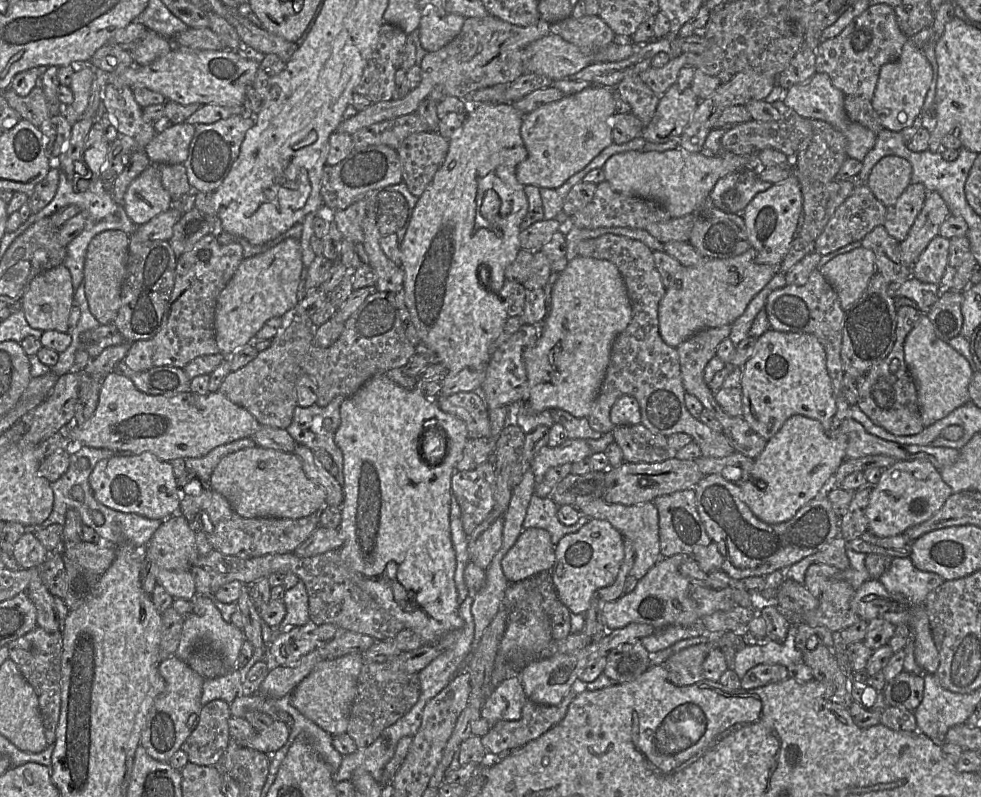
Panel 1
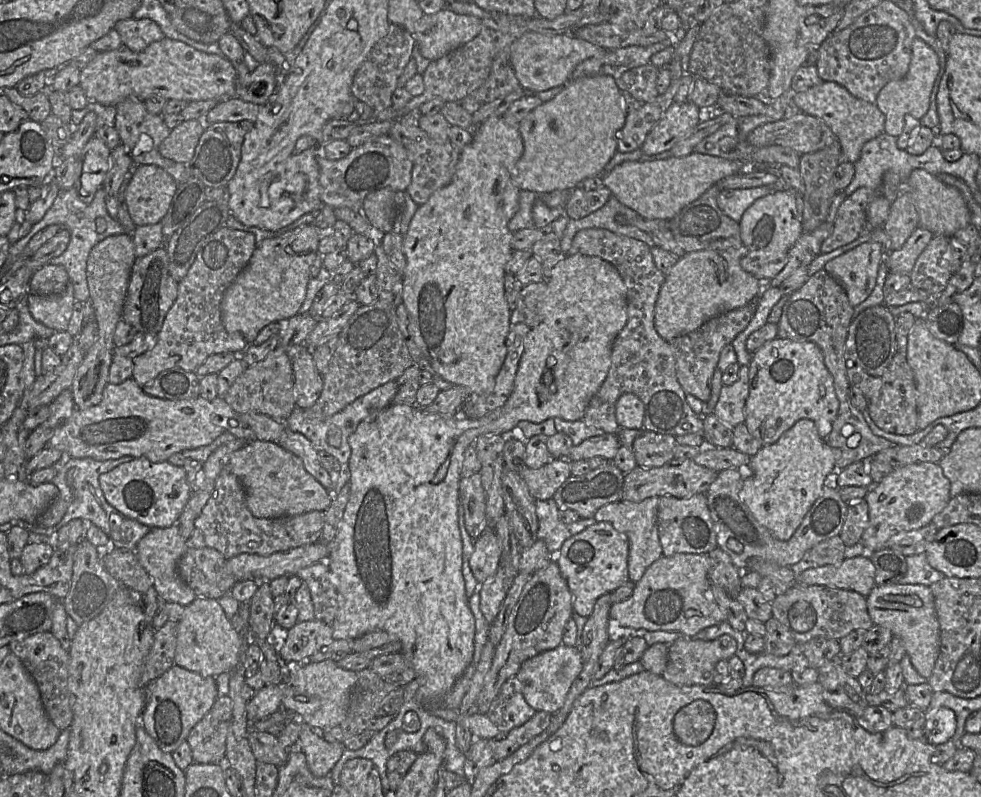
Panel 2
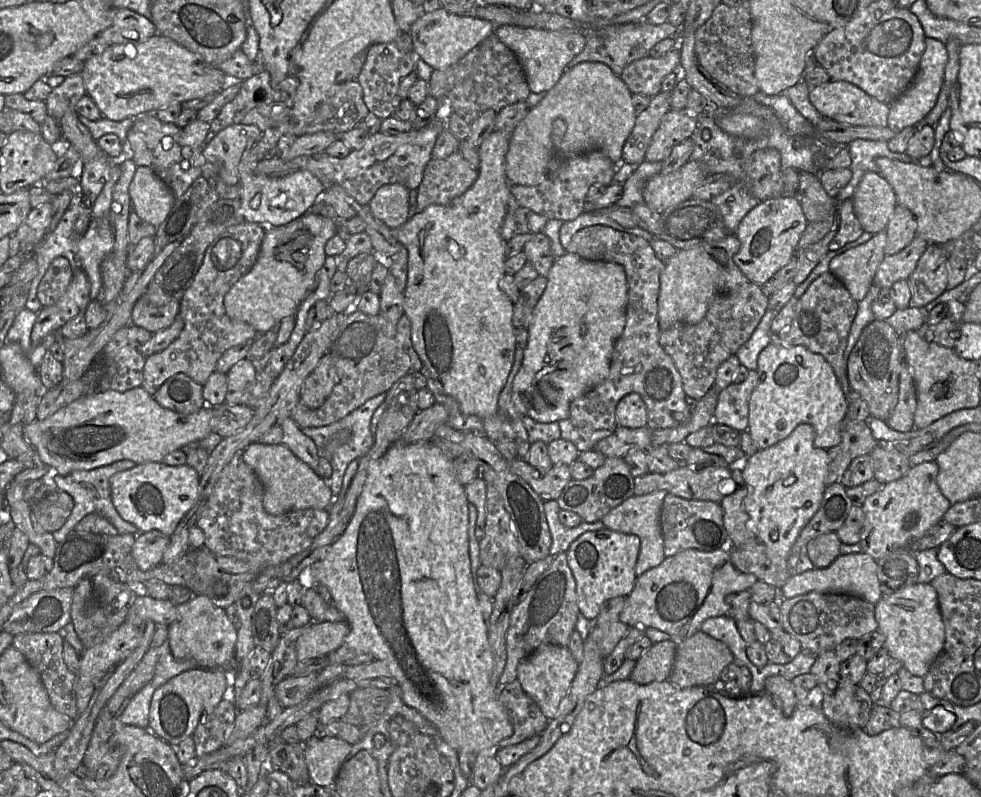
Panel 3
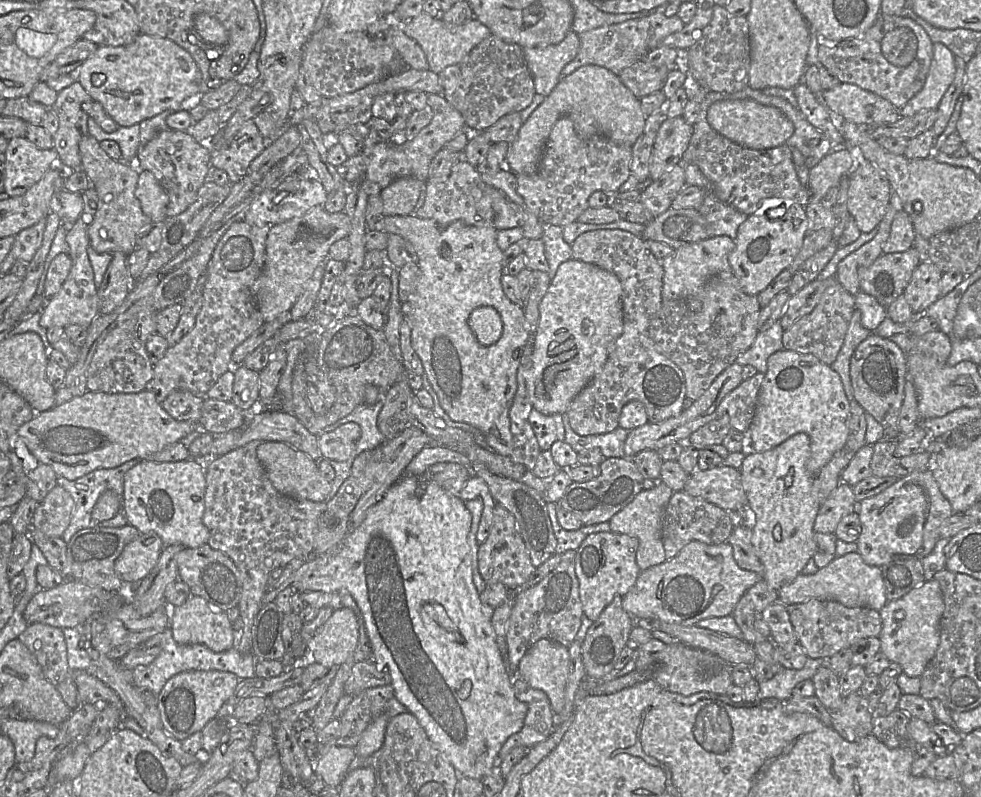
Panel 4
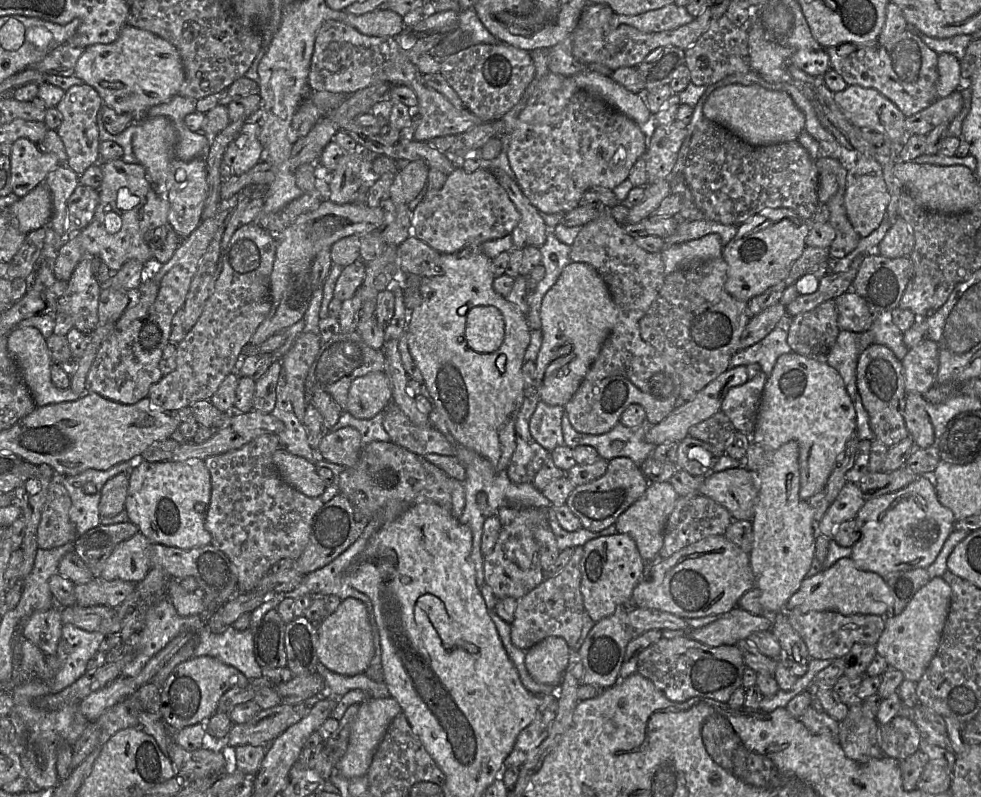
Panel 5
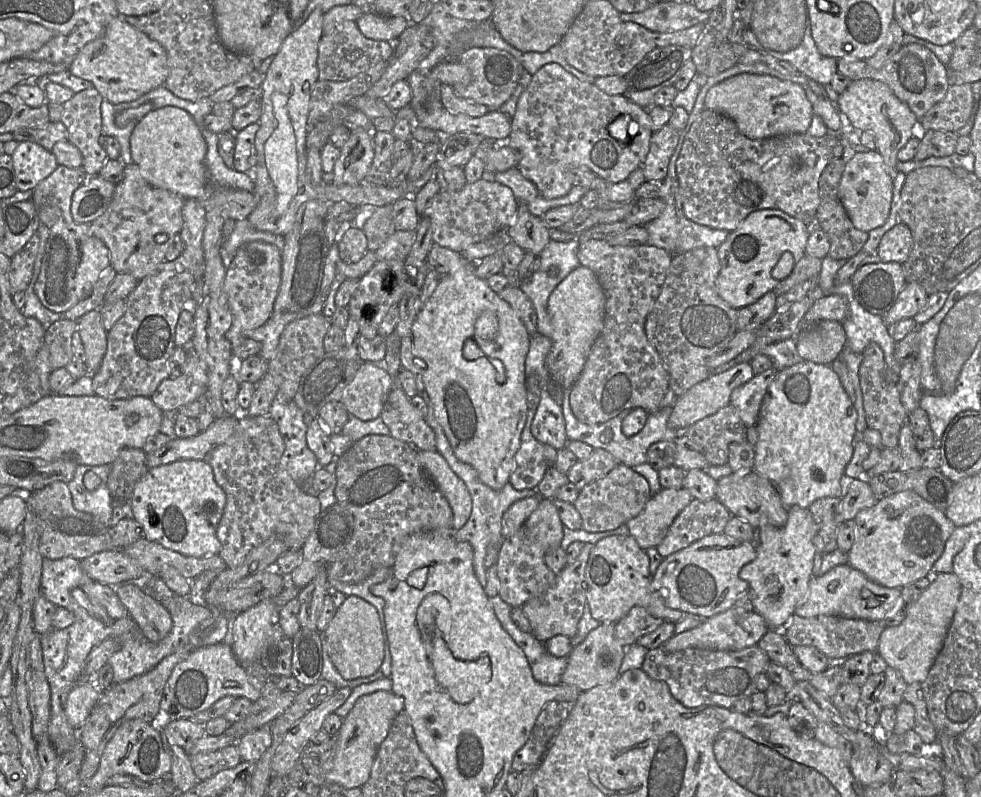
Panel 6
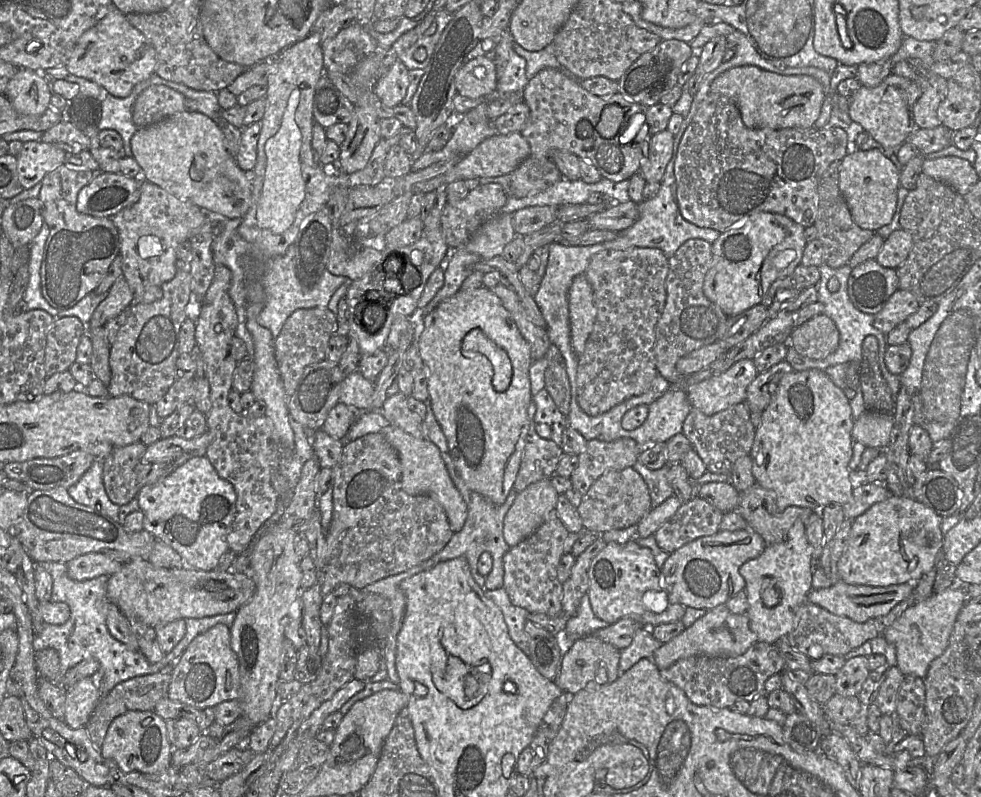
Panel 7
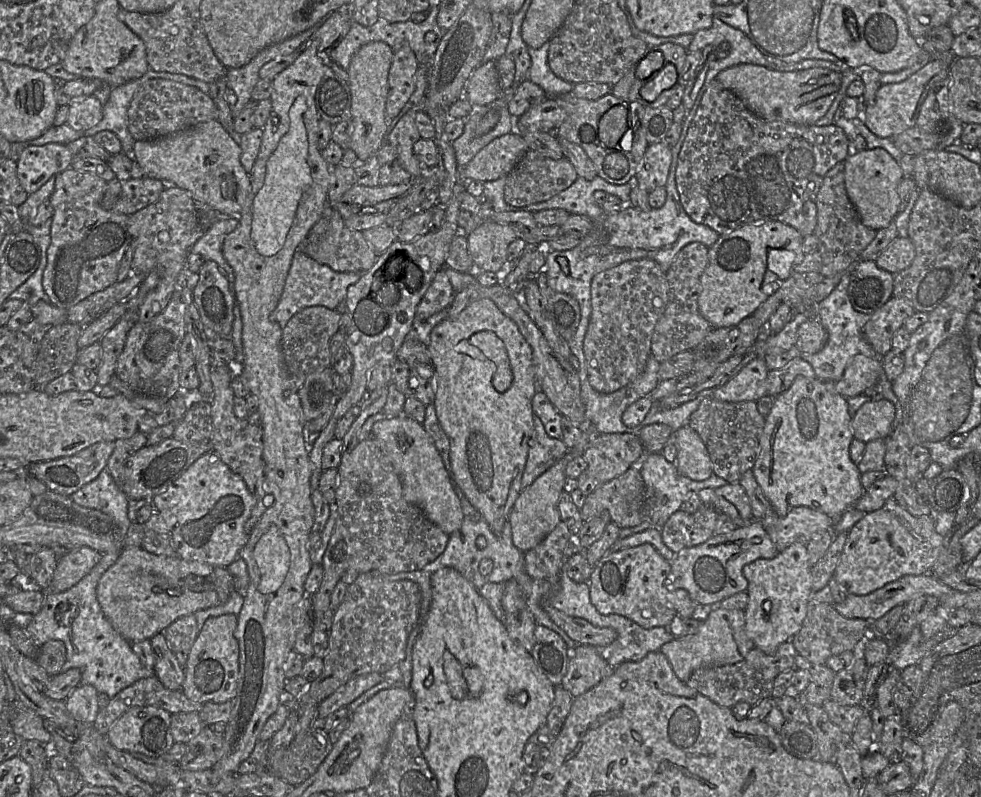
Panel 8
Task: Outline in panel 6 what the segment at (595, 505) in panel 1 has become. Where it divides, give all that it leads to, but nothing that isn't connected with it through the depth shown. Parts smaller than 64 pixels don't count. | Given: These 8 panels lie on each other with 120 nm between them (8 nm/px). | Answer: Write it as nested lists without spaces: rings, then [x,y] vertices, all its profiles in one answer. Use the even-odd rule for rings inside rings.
[[[662,488],[651,496],[639,515],[626,523],[629,535],[644,551],[657,547],[675,518],[693,499],[686,488]]]

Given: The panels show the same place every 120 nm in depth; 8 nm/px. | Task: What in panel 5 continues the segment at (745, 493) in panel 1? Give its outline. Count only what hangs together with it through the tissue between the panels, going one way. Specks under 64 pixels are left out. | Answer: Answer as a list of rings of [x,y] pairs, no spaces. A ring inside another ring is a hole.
[[[790,441],[776,451],[766,451],[751,442],[741,468],[755,473],[759,479],[750,566],[755,576],[755,587],[761,590],[765,613],[775,615],[784,612],[788,600],[807,577],[815,557],[817,531],[814,511],[808,501],[800,498],[799,444]],[[788,474],[793,475],[789,491],[786,486]]]

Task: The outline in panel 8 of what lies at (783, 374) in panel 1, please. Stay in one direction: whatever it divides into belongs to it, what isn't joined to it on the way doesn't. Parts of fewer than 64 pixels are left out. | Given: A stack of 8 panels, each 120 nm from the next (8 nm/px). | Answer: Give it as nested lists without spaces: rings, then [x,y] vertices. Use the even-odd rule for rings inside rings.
[[[797,377],[790,388],[775,399],[765,418],[759,452],[752,472],[777,515],[785,517],[792,508],[804,506],[831,518],[838,518],[853,507],[865,489],[861,484],[862,474],[850,457],[850,445],[854,436],[848,402],[835,390],[835,384],[818,378]]]

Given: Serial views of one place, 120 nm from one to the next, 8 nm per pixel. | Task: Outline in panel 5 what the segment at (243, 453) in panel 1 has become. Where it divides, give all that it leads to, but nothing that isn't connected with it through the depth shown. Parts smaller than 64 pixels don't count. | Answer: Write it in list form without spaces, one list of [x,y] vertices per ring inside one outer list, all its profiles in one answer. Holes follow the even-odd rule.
[[[280,446],[273,453],[273,463],[281,479],[300,493],[308,497],[320,497],[325,491],[326,483],[317,474],[316,465],[305,458],[295,456]]]

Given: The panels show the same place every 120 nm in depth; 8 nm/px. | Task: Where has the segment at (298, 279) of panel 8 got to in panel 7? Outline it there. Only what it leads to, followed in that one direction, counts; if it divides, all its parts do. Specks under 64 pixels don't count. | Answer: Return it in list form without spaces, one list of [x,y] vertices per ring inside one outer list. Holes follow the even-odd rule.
[[[290,245],[282,257],[269,260],[265,264],[263,285],[266,302],[257,318],[262,327],[269,329],[276,339],[288,317],[297,309],[326,308],[335,291],[349,279],[344,276],[333,275],[327,269],[320,281],[311,286],[301,286],[294,275],[295,247]]]

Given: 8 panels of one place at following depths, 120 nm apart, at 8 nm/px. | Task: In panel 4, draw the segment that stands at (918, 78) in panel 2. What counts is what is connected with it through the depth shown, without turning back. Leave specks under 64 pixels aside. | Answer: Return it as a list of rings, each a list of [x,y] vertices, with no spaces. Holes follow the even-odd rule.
[[[933,43],[933,57],[923,88],[903,108],[900,117],[911,117],[930,109],[937,109],[955,77],[955,55],[942,43]]]

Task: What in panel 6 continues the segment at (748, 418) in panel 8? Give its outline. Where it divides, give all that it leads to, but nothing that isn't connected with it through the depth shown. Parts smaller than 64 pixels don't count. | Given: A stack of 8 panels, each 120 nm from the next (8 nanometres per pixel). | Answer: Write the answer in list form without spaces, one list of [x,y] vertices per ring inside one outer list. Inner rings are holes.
[[[728,405],[685,430],[685,435],[703,448],[710,466],[728,464],[729,445],[747,441],[747,428],[737,410]]]

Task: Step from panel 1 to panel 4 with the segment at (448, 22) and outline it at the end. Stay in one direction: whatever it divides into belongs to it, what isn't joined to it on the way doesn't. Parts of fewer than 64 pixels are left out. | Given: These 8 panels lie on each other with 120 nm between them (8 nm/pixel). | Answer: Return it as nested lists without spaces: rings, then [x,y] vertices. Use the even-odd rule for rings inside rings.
[[[422,12],[408,21],[401,22],[405,34],[421,46],[428,61],[428,69],[436,74],[462,61],[474,47],[492,35],[489,28],[475,18],[461,25],[452,25],[444,22],[440,16],[433,17]]]

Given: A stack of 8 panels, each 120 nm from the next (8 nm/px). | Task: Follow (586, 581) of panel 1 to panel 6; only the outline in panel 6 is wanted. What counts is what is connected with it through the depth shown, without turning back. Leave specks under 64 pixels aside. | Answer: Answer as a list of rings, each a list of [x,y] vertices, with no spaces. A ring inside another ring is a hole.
[[[614,535],[599,540],[593,547],[585,571],[586,578],[586,604],[589,605],[592,617],[601,624],[617,623],[632,608],[643,607],[650,615],[665,621],[676,623],[684,617],[680,610],[671,609],[663,605],[662,600],[651,591],[653,575],[649,570],[649,557],[639,547],[631,535]]]

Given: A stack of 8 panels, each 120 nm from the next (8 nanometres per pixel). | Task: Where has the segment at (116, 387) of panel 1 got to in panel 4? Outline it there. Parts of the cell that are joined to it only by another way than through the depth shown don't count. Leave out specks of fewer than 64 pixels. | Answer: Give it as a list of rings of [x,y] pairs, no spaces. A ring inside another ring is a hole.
[[[87,390],[83,395],[73,397],[64,404],[61,404],[59,406],[53,406],[49,410],[36,413],[30,421],[24,423],[19,427],[17,433],[19,437],[25,442],[30,452],[40,462],[51,466],[54,472],[57,474],[57,476],[64,477],[71,481],[75,481],[76,479],[96,469],[112,469],[133,459],[146,460],[148,456],[163,450],[164,448],[173,443],[181,441],[185,436],[194,431],[202,431],[202,428],[199,423],[178,421],[174,419],[162,408],[161,404],[156,401],[155,395],[147,390],[143,390],[138,393],[116,393],[116,394],[104,392],[92,392]]]

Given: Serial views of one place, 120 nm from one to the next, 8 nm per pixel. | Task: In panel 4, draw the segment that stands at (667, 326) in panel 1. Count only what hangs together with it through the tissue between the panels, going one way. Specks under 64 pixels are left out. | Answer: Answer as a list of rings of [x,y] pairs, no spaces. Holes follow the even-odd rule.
[[[717,236],[674,249],[662,260],[664,269],[662,303],[674,299],[685,300],[690,310],[700,311],[702,309],[702,289],[705,283],[721,272],[732,271],[728,256],[735,246],[735,240],[730,237]]]

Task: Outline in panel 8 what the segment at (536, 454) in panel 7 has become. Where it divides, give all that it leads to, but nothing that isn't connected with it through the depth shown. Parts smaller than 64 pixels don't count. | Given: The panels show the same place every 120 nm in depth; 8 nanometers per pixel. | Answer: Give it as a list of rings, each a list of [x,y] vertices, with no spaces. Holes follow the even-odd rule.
[[[534,413],[533,421],[527,461],[521,478],[522,490],[531,485],[568,450],[562,439],[552,438],[546,433],[541,420]]]

